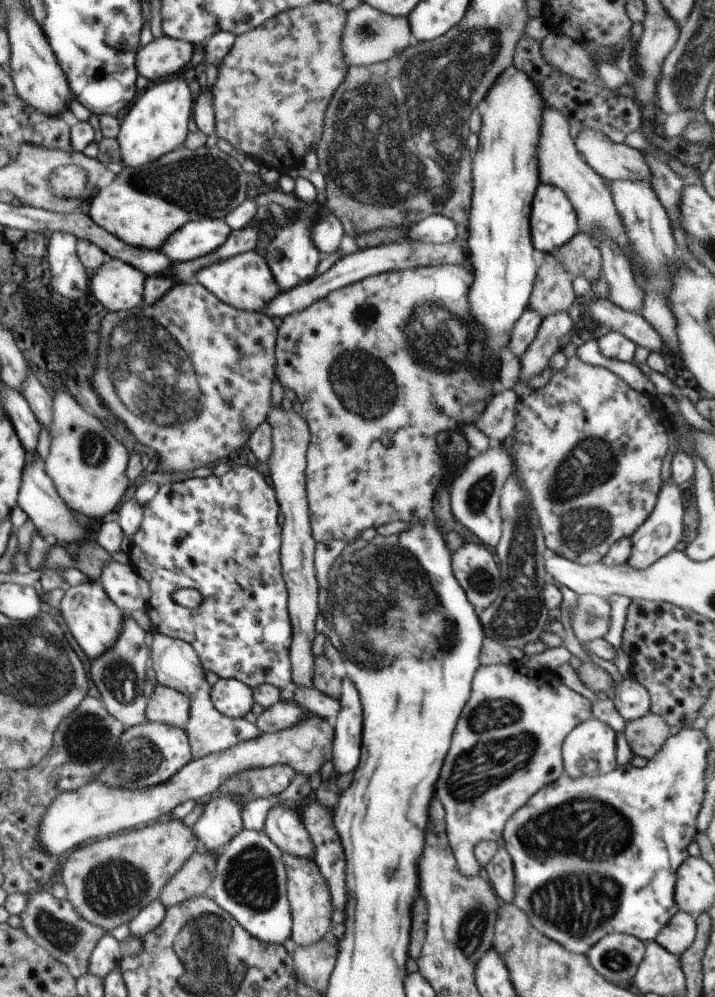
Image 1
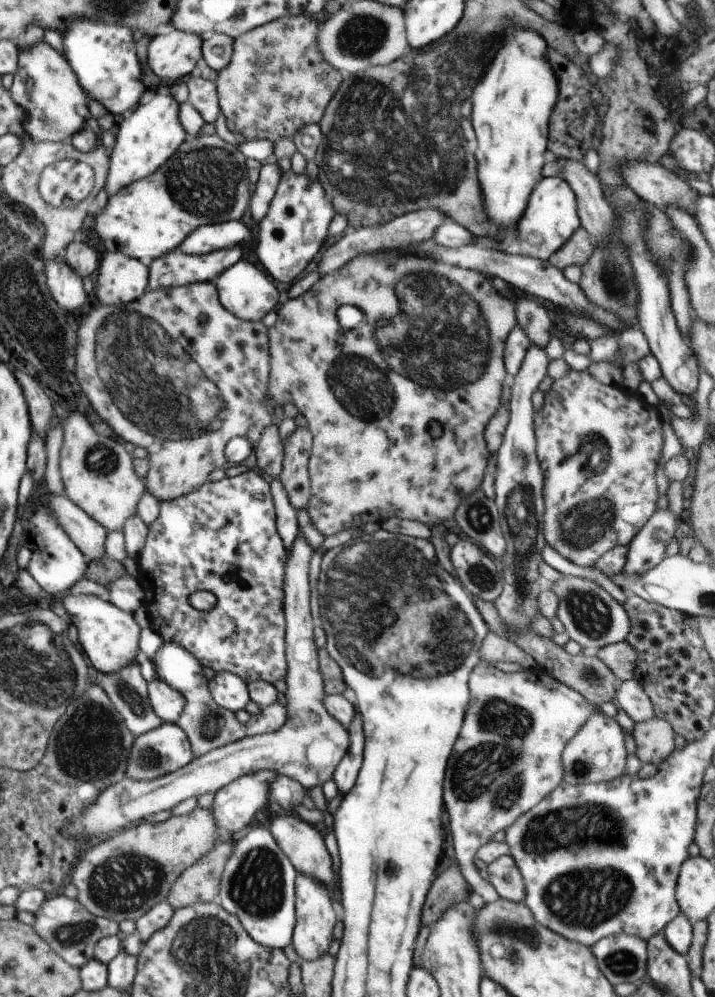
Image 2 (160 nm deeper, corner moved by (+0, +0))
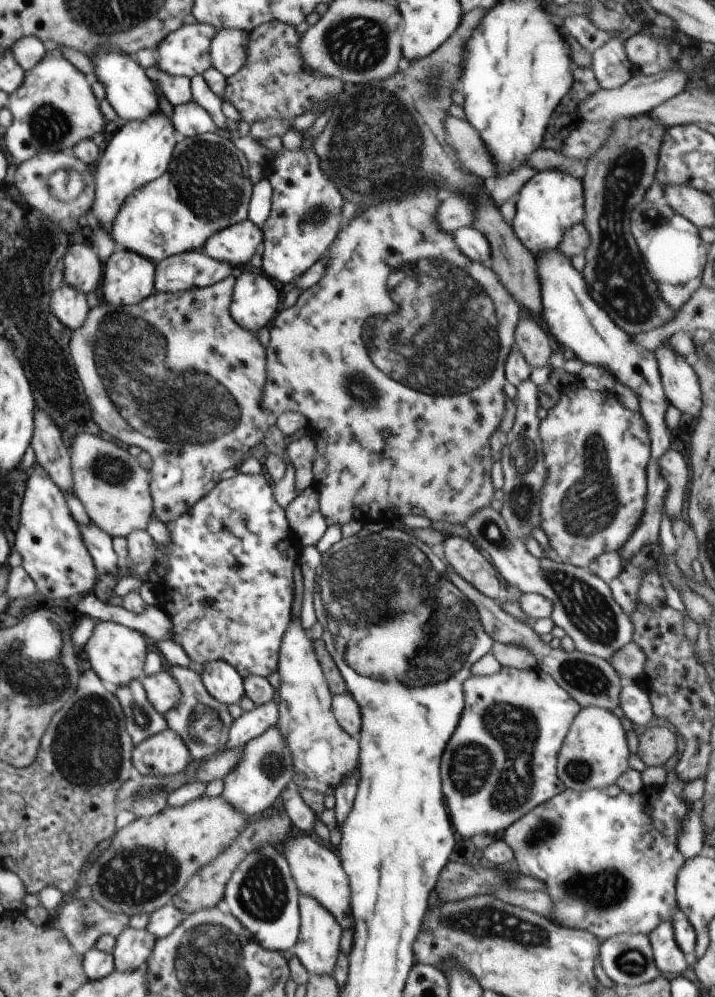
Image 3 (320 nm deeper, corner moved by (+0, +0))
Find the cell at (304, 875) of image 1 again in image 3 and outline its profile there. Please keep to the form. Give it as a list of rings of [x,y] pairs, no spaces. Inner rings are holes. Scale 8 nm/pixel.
[[[300,896],[299,911],[301,925],[297,943],[294,945],[294,954],[310,974],[333,976],[334,966],[336,966],[338,954],[340,954],[340,937],[343,928],[314,897]]]

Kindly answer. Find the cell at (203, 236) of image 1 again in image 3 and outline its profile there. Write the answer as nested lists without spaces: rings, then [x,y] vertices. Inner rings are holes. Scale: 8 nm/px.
[[[246,219],[209,236],[201,250],[237,270],[236,266],[250,262],[260,244],[263,244],[261,227]]]

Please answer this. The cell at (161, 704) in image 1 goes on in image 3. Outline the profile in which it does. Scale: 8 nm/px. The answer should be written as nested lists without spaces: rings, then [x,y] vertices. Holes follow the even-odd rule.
[[[160,669],[156,674],[144,675],[140,681],[148,700],[161,715],[173,709],[180,700],[180,685],[168,670]]]

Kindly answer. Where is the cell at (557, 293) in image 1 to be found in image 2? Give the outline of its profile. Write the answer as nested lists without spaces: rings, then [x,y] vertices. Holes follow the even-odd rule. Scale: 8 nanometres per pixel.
[[[530,296],[515,304],[517,325],[526,333],[531,346],[538,347],[544,352],[550,342],[550,330],[554,325],[548,313],[550,306],[547,302]]]

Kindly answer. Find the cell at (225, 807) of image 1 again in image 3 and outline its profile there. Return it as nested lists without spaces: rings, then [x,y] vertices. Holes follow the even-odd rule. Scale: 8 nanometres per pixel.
[[[278,724],[271,726],[262,735],[250,739],[241,747],[241,752],[237,767],[223,778],[224,790],[221,795],[250,820],[272,806],[274,800],[278,800],[278,796],[292,785],[295,770],[291,750],[279,731]]]

